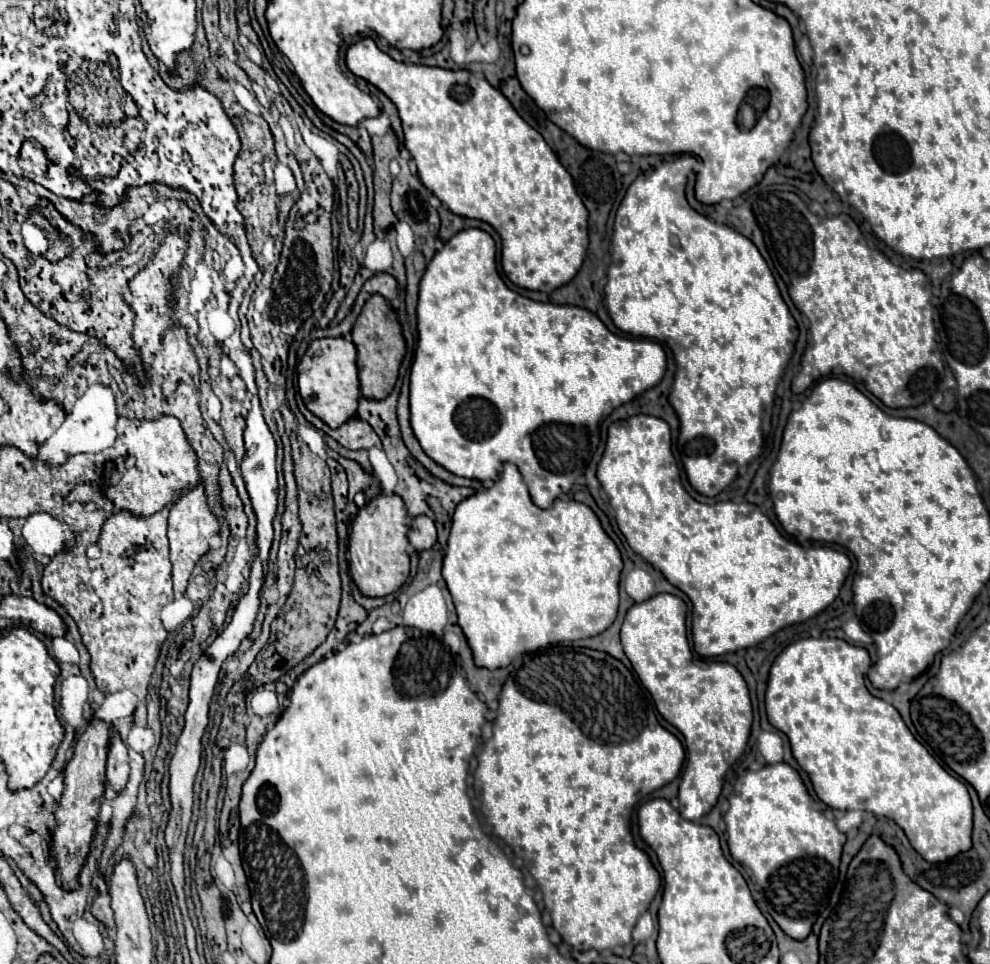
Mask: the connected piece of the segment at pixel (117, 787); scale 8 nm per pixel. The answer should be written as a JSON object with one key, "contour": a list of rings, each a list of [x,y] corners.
{"contour":[[[112,734],[110,738],[110,750],[108,750],[108,764],[106,764],[106,780],[110,782],[114,792],[122,792],[128,776],[130,776],[130,758],[126,752],[126,746],[122,744],[122,740]]]}

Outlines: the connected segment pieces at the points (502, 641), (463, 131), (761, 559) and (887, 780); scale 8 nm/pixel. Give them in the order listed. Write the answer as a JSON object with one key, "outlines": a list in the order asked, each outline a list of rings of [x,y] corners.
{"outlines":[[[[504,464],[500,480],[492,488],[488,488],[486,492],[476,492],[474,496],[466,498],[464,502],[458,504],[454,518],[452,518],[452,530],[450,530],[450,538],[448,538],[448,550],[446,550],[442,574],[444,574],[444,580],[448,584],[448,590],[452,594],[452,600],[454,600],[456,612],[458,612],[458,624],[464,630],[468,644],[472,648],[476,666],[494,670],[494,668],[508,666],[518,654],[534,652],[534,650],[540,650],[540,648],[544,648],[548,644],[556,644],[556,642],[598,636],[600,632],[604,632],[616,620],[616,614],[618,614],[618,602],[620,602],[618,582],[620,582],[622,566],[624,566],[624,562],[622,562],[622,554],[620,554],[618,546],[604,532],[604,528],[602,528],[598,516],[592,512],[592,508],[588,508],[582,502],[574,502],[574,500],[556,500],[554,506],[548,510],[538,508],[532,502],[528,488],[524,486],[524,478],[522,478],[520,470],[514,464]]],[[[372,38],[352,44],[346,52],[352,74],[382,90],[398,108],[404,128],[404,146],[418,166],[422,184],[432,190],[454,214],[478,218],[496,228],[502,238],[502,270],[516,286],[552,292],[570,282],[580,270],[588,248],[588,210],[576,194],[572,176],[560,164],[554,150],[544,142],[514,106],[484,76],[468,70],[446,70],[396,62],[382,52]]],[[[638,414],[614,422],[608,430],[606,450],[598,464],[598,480],[610,496],[618,526],[632,550],[656,566],[670,584],[692,600],[692,638],[694,650],[700,656],[720,656],[756,646],[778,630],[820,614],[836,600],[850,572],[850,558],[846,552],[826,545],[804,546],[786,540],[756,504],[702,504],[694,500],[682,486],[680,470],[672,454],[670,426],[662,418]]],[[[804,638],[804,640],[798,640],[794,644],[790,644],[788,648],[784,648],[776,656],[776,660],[774,660],[772,668],[770,668],[770,680],[768,680],[768,690],[766,690],[768,722],[788,736],[794,758],[808,772],[818,798],[824,804],[828,804],[830,808],[836,808],[836,810],[866,810],[866,812],[874,812],[876,816],[892,818],[898,826],[902,826],[902,830],[906,832],[910,844],[914,846],[916,852],[920,852],[920,856],[926,862],[944,862],[948,858],[954,858],[960,852],[970,850],[972,848],[972,840],[970,840],[970,836],[972,836],[972,800],[970,800],[968,788],[956,776],[946,772],[936,762],[936,758],[912,736],[912,732],[908,730],[902,716],[898,714],[898,710],[892,704],[876,698],[876,696],[872,696],[868,692],[868,688],[866,688],[866,672],[868,672],[868,668],[870,668],[868,650],[860,648],[860,646],[854,646],[854,644],[848,644],[846,640],[838,640],[838,638]]]]}

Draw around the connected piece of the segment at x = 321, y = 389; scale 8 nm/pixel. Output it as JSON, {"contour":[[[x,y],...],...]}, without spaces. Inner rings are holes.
{"contour":[[[320,338],[314,340],[302,362],[298,364],[298,390],[306,408],[316,414],[330,428],[342,426],[348,418],[356,416],[360,398],[360,382],[356,370],[356,346],[346,338]]]}

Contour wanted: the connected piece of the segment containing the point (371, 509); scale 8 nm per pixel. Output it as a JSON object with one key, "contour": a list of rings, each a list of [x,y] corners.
{"contour":[[[380,494],[360,508],[350,534],[350,574],[364,596],[388,596],[408,580],[408,524],[410,516],[398,494]]]}

